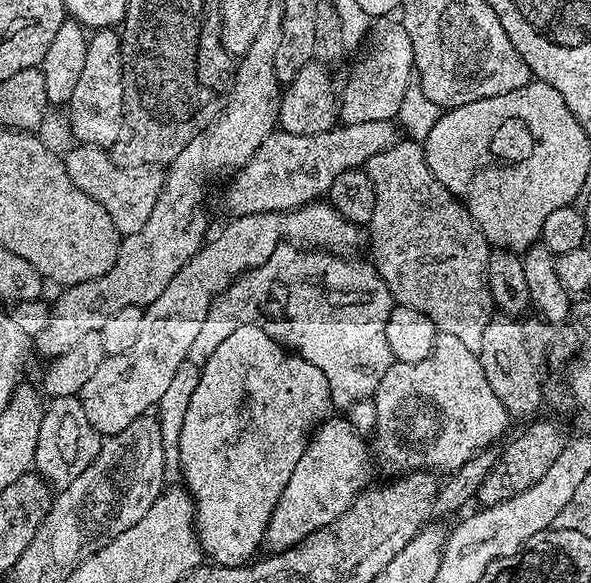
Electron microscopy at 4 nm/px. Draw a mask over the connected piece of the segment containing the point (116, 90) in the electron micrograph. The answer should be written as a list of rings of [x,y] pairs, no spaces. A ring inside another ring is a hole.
[[[97,29],[88,36],[83,73],[67,104],[69,131],[77,143],[111,149],[123,125],[123,61],[121,37],[113,29]]]

